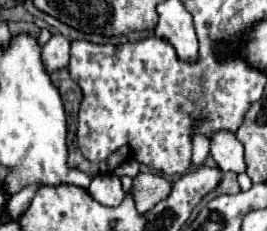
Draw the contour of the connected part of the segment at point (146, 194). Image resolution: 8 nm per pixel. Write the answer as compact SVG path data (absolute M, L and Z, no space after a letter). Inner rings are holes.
M138 173L134 179L136 179L136 187L134 187L136 211L140 215L152 211L154 205L160 203L164 197L168 197L168 193L170 193L170 183L158 175Z

